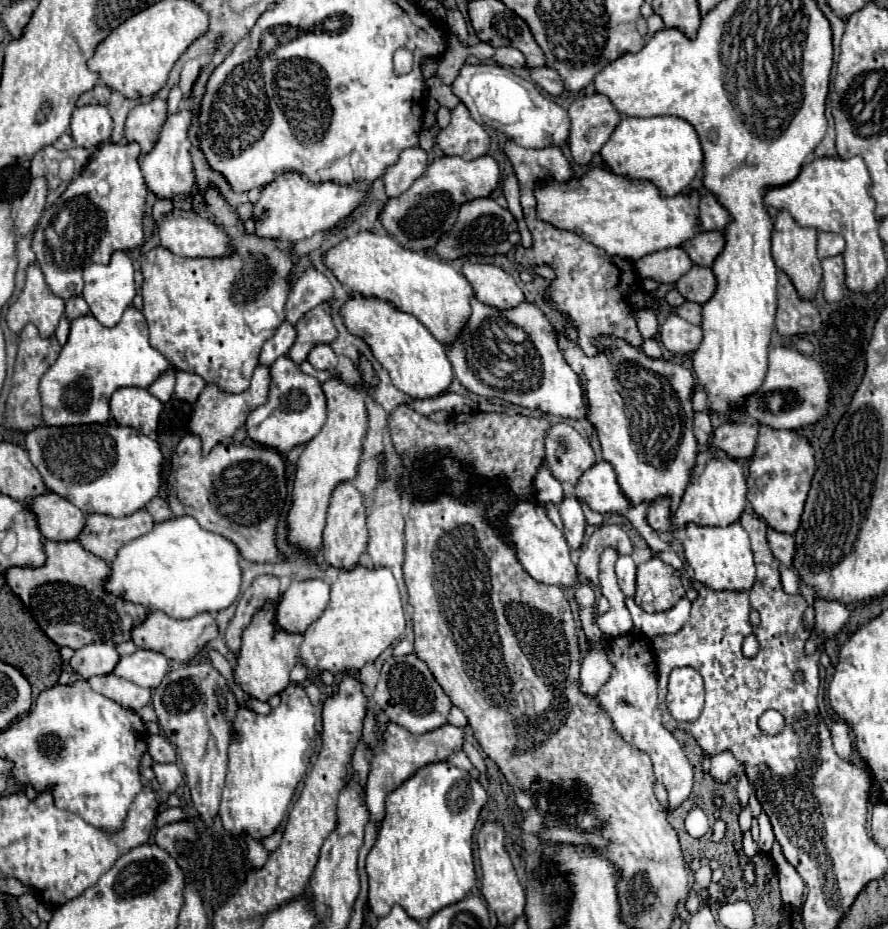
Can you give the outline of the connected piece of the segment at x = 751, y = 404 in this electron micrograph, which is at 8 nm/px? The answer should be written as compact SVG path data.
M774 347L770 349L770 365L766 379L762 387L746 399L742 411L746 411L758 423L766 423L776 429L806 427L828 415L830 401L832 391L828 385L826 371L816 359L800 353L794 347Z

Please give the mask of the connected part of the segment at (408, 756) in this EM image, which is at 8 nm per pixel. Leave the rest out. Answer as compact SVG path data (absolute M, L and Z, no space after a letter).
M388 723L386 729L380 733L376 745L372 747L372 755L370 755L370 775L366 781L366 805L372 815L372 821L380 823L380 819L384 817L384 801L390 791L400 787L424 765L446 761L452 753L462 749L462 743L464 743L464 731L454 725L442 725L440 729L434 729L430 733L412 735L404 727L396 723Z

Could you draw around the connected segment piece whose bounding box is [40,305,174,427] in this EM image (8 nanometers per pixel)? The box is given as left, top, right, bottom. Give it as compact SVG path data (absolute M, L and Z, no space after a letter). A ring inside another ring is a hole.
M130 305L124 311L124 317L114 327L100 325L94 315L78 317L70 321L70 335L68 343L62 347L58 359L54 365L44 373L40 379L40 397L42 397L42 419L50 427L62 427L62 425L84 425L84 423L106 423L110 419L110 397L120 387L142 387L148 389L164 371L174 369L172 363L156 351L148 343L148 325L140 309Z

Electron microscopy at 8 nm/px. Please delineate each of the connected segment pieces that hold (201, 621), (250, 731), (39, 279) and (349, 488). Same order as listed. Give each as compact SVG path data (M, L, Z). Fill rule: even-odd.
M152 611L148 619L132 629L132 641L140 649L152 649L178 663L192 661L218 635L218 623L210 613L198 613L192 619L172 619L162 611Z
M290 683L280 697L280 705L270 715L238 709L230 741L230 763L218 815L228 833L250 835L256 841L270 837L280 827L296 785L316 751L316 717L304 687Z
M38 263L28 265L26 285L6 313L8 327L18 333L26 323L34 323L42 337L50 337L64 313L64 299L52 295Z
M350 481L338 483L330 497L328 519L326 519L326 527L324 527L324 543L322 543L324 559L332 567L354 569L360 555L366 551L366 545L368 545L368 529L366 529L366 513L364 513L362 493Z

